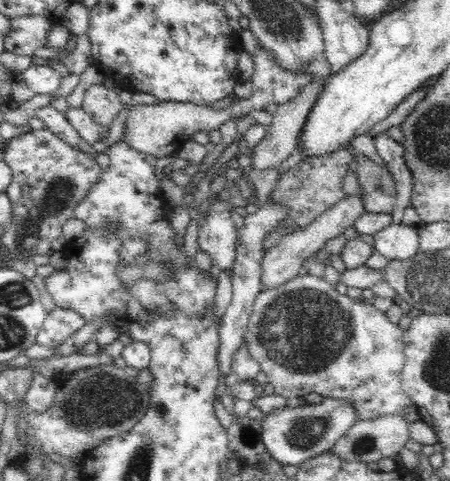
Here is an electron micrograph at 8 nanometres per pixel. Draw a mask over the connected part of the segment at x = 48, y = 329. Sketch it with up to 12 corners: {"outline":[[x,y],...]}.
{"outline":[[53,308],[36,344],[58,348],[86,323],[75,311]]}

